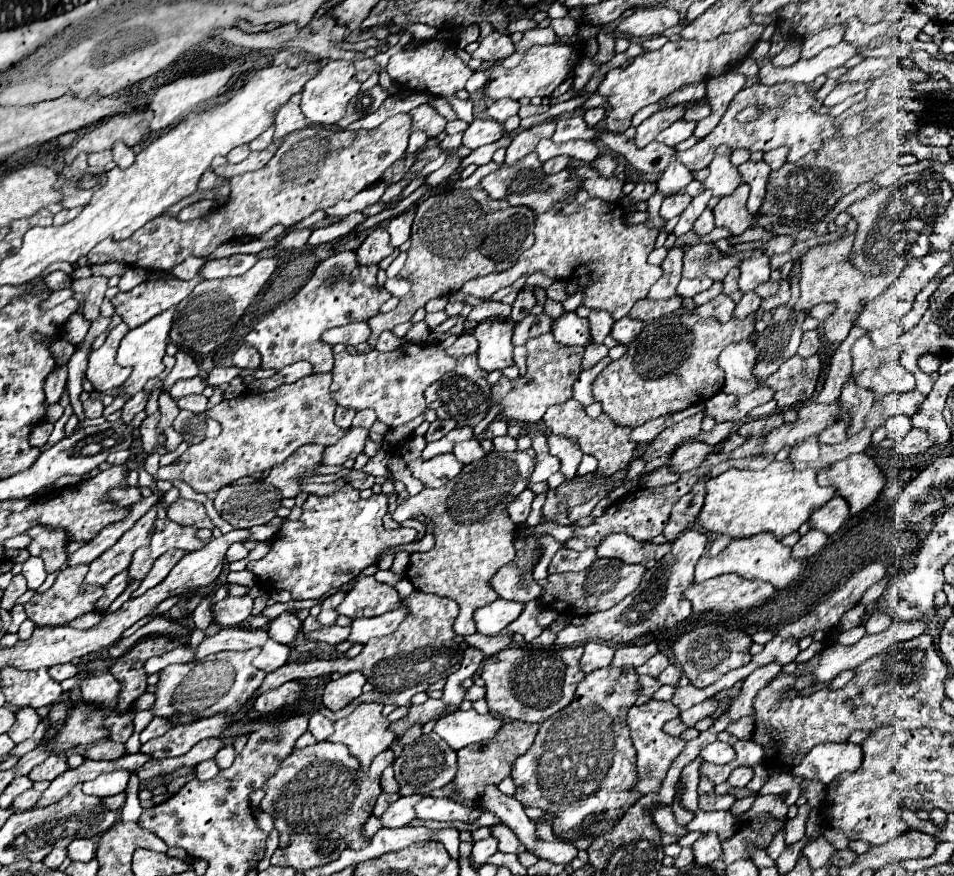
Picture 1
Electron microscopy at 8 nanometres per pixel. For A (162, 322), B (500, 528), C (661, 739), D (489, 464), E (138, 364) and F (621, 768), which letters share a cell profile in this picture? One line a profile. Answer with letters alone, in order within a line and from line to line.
A E
B D
C
F

